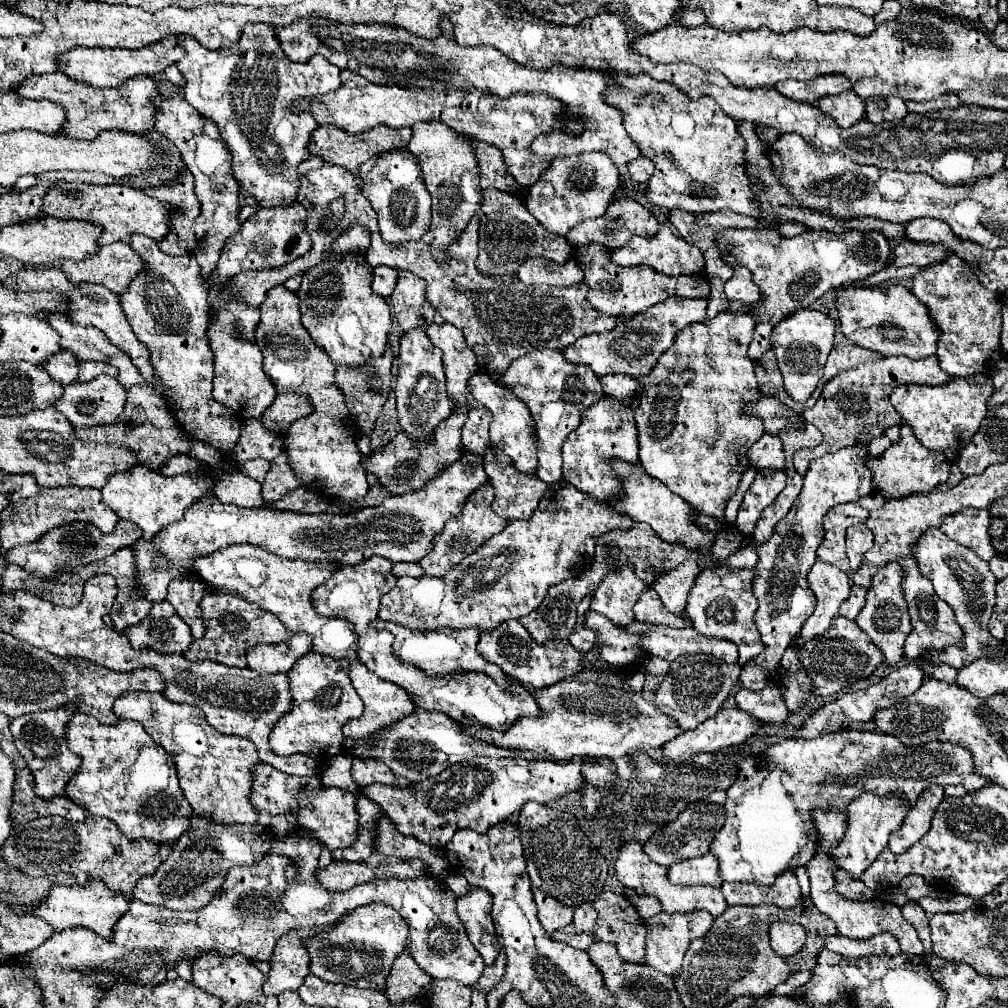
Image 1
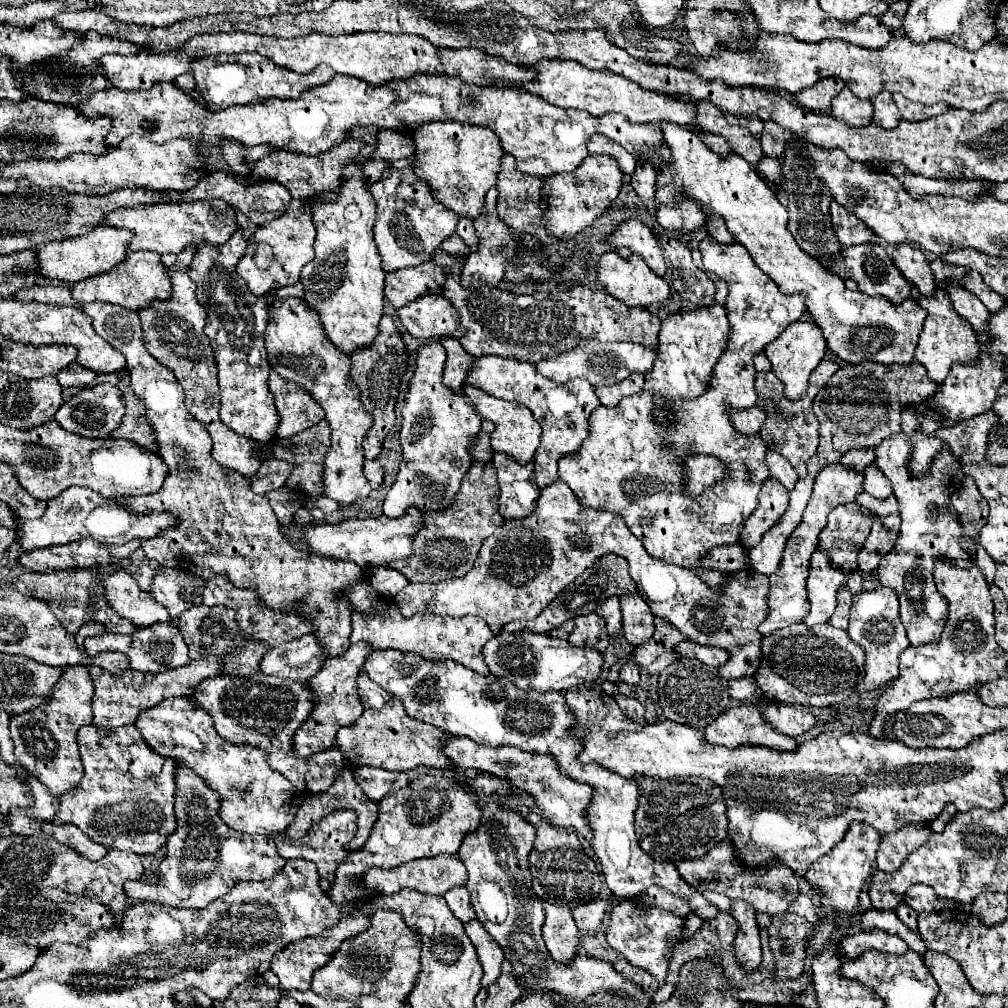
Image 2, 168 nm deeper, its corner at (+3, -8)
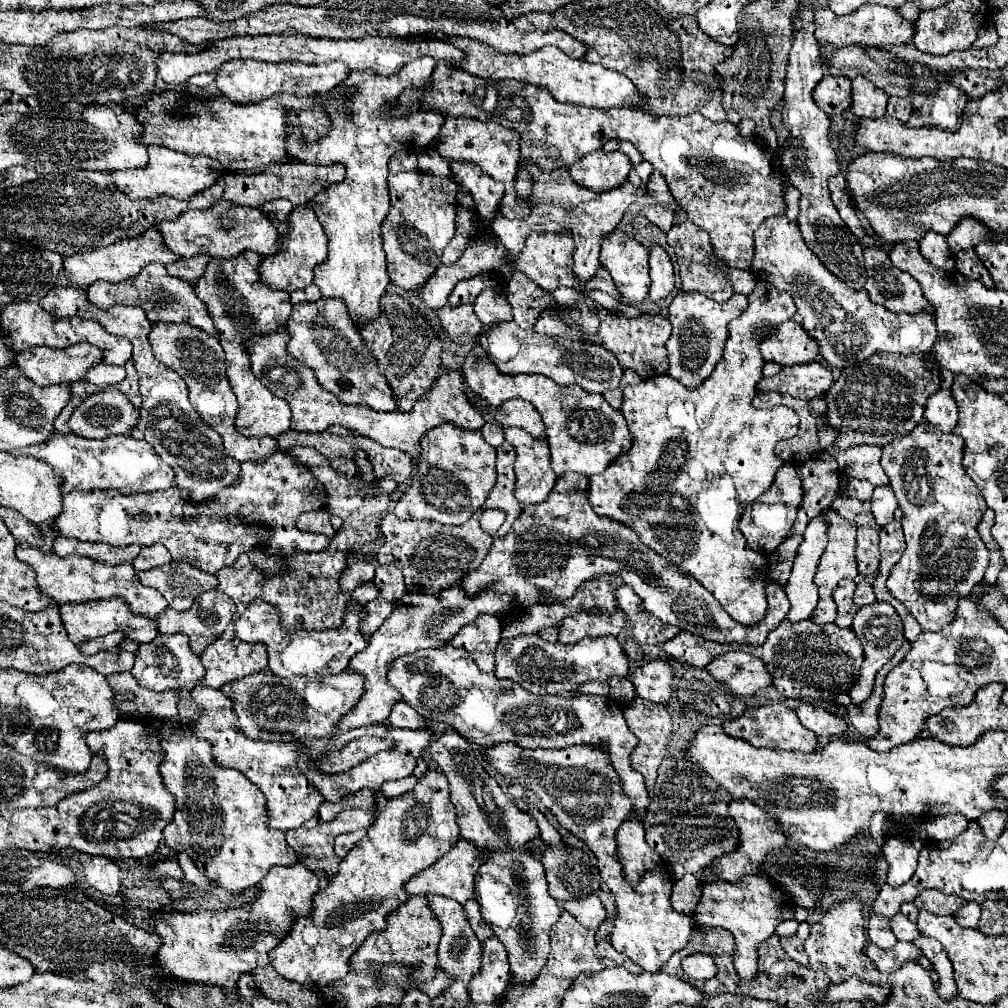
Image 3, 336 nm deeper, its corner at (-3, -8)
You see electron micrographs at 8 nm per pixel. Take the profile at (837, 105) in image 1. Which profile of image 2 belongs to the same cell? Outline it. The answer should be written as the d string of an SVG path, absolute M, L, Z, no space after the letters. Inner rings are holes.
M844 88L834 100L832 100L832 108L830 114L838 120L844 120L844 124L850 126L866 126L872 120L872 102L860 100L856 96L852 96L850 88Z

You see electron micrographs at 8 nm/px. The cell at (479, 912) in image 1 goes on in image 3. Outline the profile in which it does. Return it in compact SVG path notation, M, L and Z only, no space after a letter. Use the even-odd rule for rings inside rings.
M490 938L482 944L482 964L478 976L468 982L468 996L472 1002L496 1002L510 982L510 968L504 944Z

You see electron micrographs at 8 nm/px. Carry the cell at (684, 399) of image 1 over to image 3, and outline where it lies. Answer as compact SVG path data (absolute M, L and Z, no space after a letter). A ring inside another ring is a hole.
M678 292L668 306L668 320L674 330L670 340L666 342L668 360L670 360L670 376L682 380L686 388L698 388L706 376L714 370L714 364L722 358L722 344L726 344L728 322L740 316L748 306L748 298L742 294L734 294L728 302L714 302L700 292Z

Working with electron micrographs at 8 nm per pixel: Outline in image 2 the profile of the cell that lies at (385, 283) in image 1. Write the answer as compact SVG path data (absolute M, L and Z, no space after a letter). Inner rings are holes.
M428 262L386 272L384 296L394 308L400 308L410 300L416 300L416 296L422 296L424 292L440 292L442 272L442 268L434 268L434 264Z

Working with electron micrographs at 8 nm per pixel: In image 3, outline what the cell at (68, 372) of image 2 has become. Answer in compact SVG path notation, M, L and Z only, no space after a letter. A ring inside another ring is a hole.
M98 364L98 368L92 368L92 372L86 374L86 380L98 386L114 386L120 384L126 378L124 366L106 366Z

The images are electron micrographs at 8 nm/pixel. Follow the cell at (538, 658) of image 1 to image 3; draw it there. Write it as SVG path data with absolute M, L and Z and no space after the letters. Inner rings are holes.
M518 636L514 640L502 638L496 648L496 670L498 678L508 678L532 694L558 694L570 696L580 684L588 680L610 680L612 676L628 676L628 658L614 636L586 638L578 644L550 644L540 636Z

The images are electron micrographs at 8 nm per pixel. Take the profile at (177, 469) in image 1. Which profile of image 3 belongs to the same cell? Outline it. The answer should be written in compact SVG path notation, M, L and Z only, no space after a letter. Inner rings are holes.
M54 432L50 440L36 446L36 458L50 464L54 472L64 478L62 494L70 494L72 490L118 490L122 494L138 494L174 486L174 470L154 452L146 440L136 440L132 436L86 440L72 432L66 436Z

